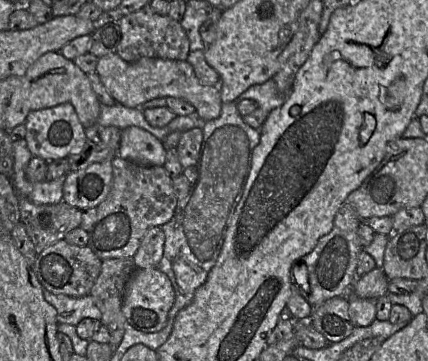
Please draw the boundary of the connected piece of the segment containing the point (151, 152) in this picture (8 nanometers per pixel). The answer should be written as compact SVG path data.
M137 126L121 130L118 156L143 166L163 166L166 159L163 142Z

